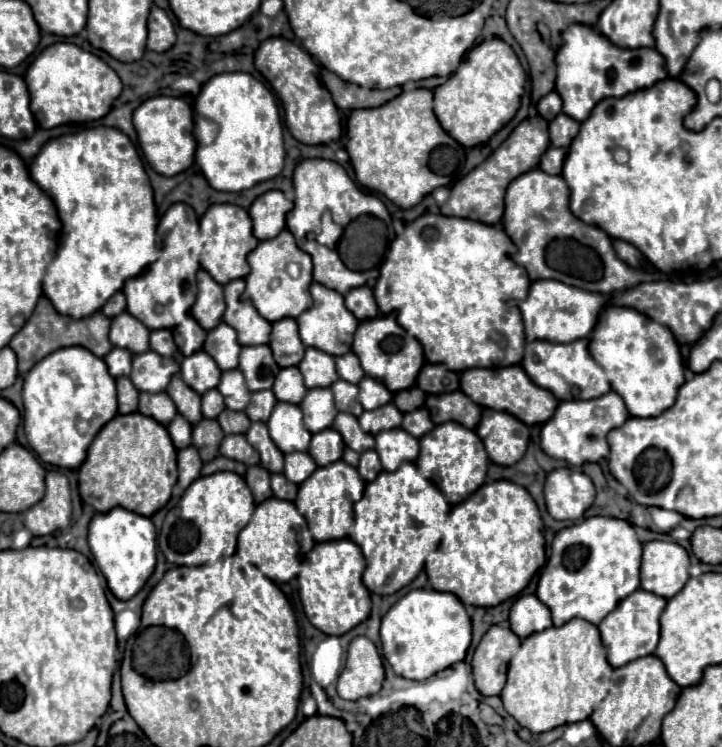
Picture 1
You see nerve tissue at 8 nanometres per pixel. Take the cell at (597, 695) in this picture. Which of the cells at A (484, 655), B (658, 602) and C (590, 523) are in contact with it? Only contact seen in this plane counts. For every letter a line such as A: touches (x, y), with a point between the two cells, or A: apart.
A: touches (508, 666)
B: touches (605, 649)
C: touches (577, 617)

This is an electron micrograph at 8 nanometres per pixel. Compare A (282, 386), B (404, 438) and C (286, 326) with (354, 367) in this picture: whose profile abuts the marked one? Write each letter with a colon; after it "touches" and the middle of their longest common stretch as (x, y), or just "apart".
A: apart
B: apart
C: apart

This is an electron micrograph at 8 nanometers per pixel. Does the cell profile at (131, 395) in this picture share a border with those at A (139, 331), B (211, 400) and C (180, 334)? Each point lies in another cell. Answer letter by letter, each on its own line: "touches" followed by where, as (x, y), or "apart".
A: apart
B: apart
C: apart

